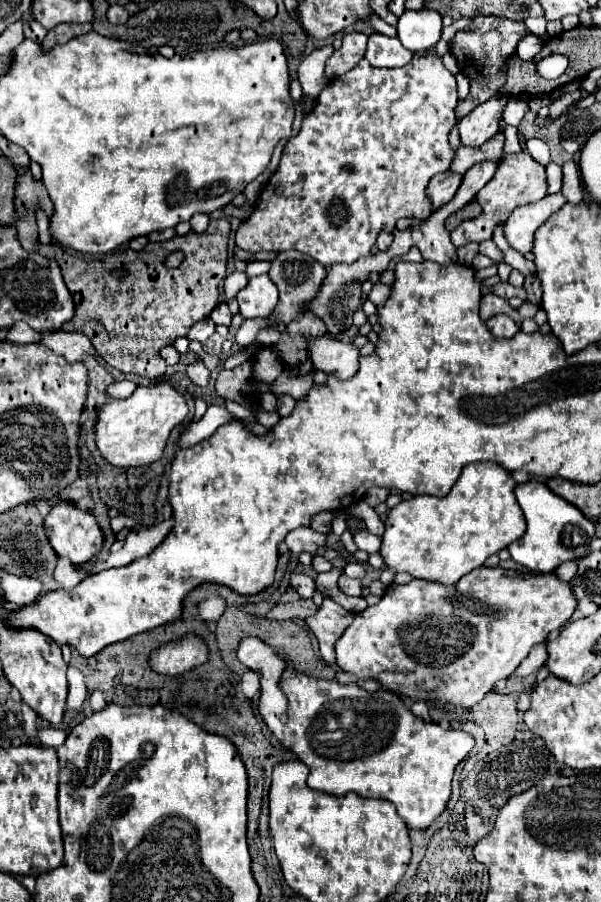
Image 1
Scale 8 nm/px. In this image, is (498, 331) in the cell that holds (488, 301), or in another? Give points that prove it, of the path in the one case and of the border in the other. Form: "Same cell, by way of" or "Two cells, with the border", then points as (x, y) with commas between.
Two cells, with the border (486, 322), (491, 317), (505, 314), (512, 317), (520, 327)

